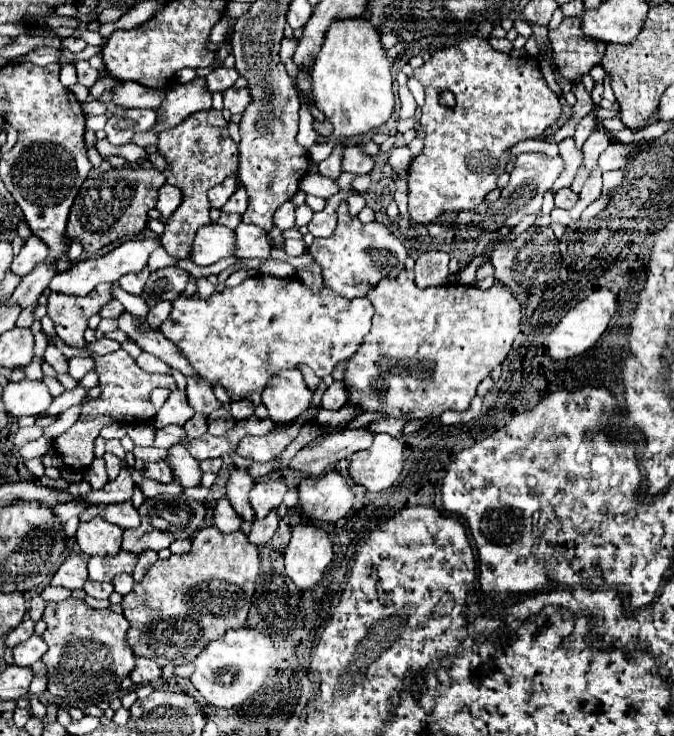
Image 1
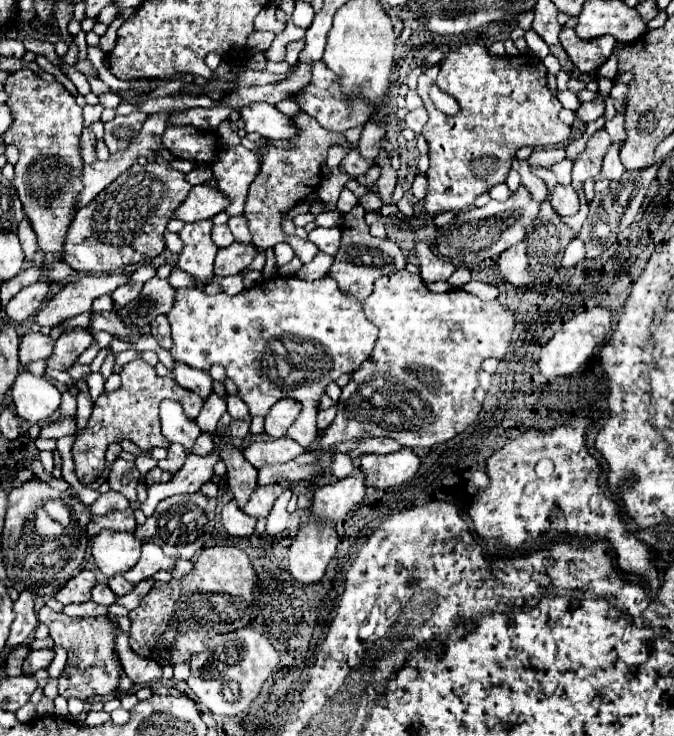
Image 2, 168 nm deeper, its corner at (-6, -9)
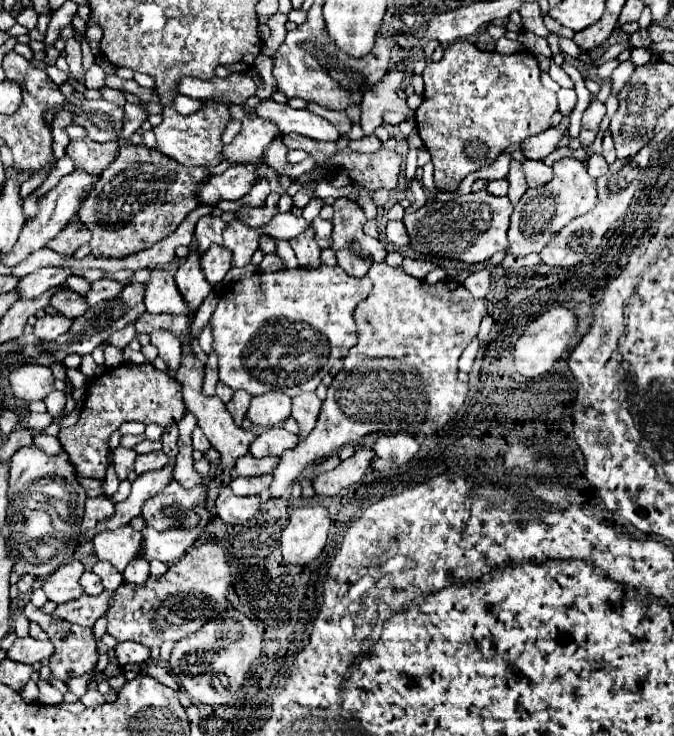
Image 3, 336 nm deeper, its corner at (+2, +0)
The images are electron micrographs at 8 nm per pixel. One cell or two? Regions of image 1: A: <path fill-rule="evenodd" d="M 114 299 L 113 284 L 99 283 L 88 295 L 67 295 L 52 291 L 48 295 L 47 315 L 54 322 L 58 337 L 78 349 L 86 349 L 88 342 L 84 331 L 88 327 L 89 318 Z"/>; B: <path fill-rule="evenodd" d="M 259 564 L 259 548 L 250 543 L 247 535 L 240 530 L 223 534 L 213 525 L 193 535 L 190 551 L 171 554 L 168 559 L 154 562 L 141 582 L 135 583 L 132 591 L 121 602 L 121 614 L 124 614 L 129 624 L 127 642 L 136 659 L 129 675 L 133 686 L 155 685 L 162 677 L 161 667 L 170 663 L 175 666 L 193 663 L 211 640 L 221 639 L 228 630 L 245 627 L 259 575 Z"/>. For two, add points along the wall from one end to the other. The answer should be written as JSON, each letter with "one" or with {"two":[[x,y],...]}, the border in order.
{"A":"one","B":{"two":[[135,656],[149,658],[160,668]]}}

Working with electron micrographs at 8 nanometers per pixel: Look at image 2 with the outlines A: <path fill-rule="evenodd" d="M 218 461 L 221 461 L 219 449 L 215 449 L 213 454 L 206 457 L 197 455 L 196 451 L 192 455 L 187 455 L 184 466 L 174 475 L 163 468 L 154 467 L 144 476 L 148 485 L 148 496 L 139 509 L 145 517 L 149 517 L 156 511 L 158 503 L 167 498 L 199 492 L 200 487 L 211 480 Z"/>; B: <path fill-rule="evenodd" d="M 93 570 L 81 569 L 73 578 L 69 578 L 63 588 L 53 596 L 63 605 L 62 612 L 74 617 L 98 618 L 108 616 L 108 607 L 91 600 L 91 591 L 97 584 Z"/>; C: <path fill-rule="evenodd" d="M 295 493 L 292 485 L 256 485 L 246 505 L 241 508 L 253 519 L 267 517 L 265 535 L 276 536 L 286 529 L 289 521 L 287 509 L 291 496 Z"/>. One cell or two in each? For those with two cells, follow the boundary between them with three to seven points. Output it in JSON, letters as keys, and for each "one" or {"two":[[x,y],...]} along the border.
{"A":{"two":[[172,474],[166,481],[150,483],[148,485]]},"B":{"two":[[90,599],[79,603],[66,603],[63,606]]},"C":{"two":[[285,486],[284,490],[275,499],[267,516]]}}

